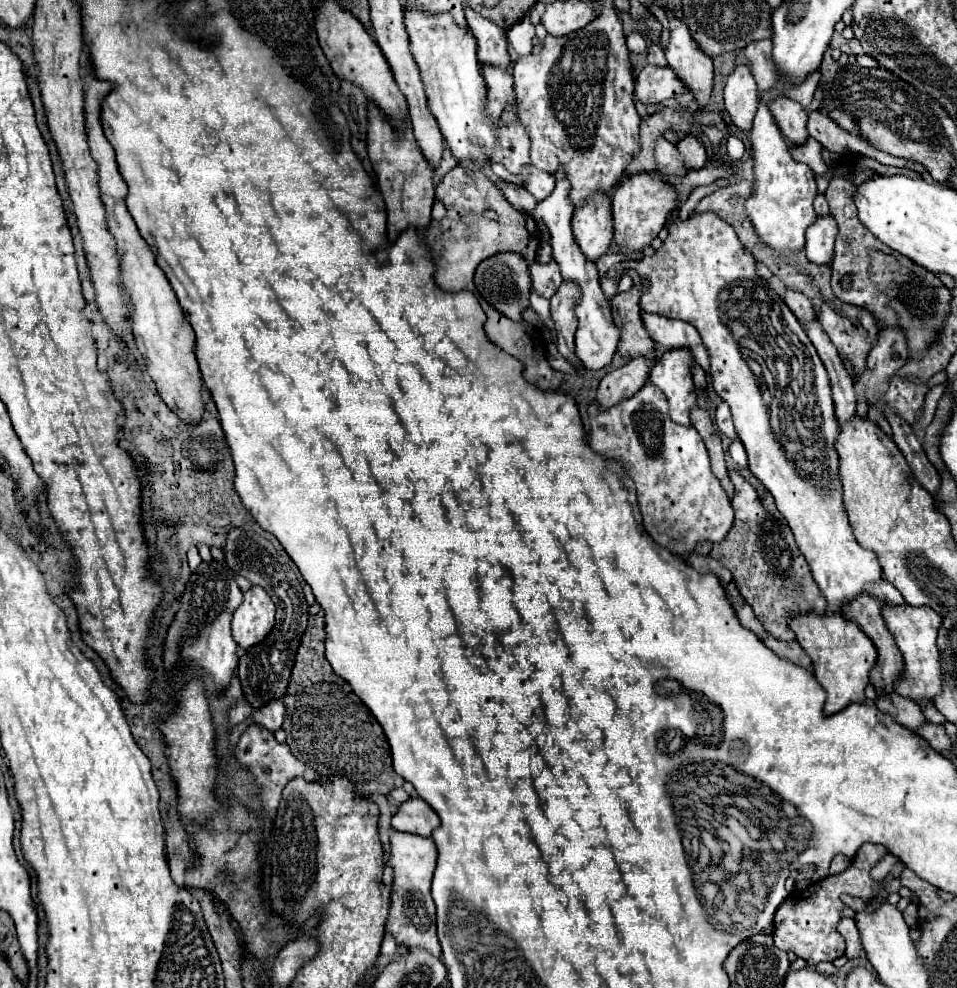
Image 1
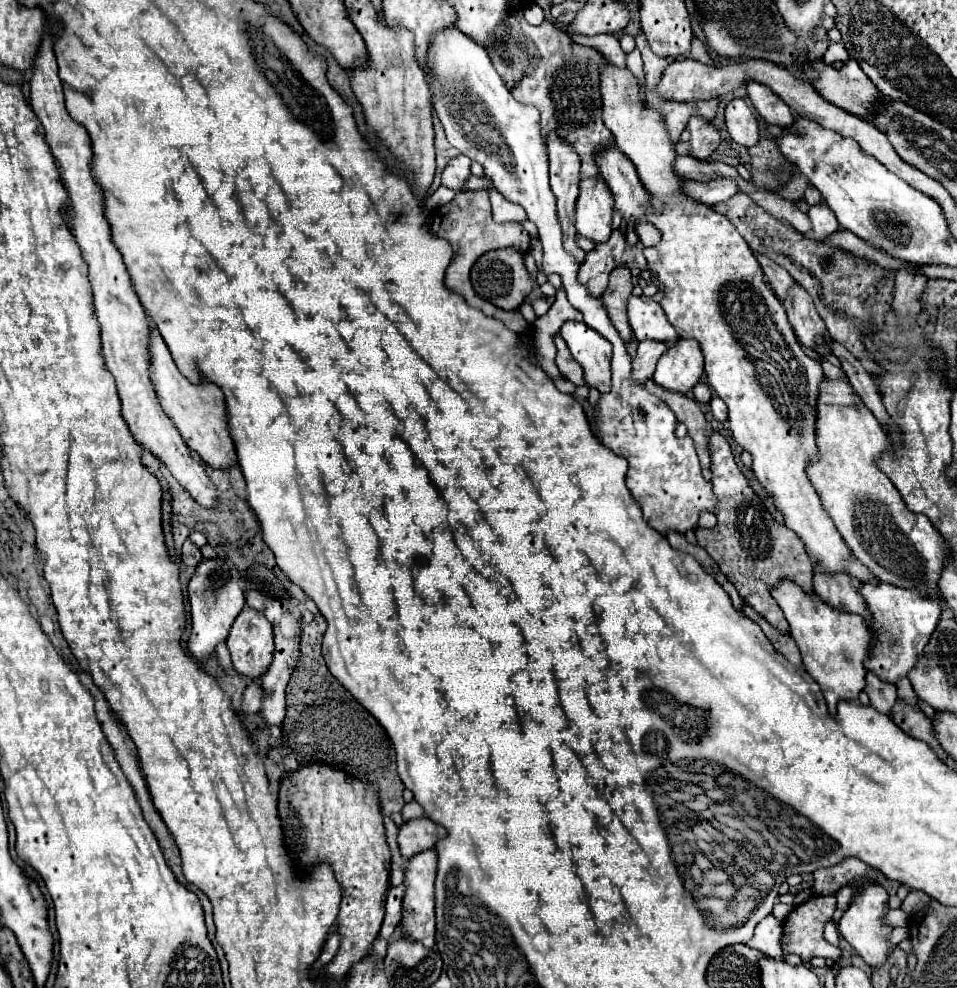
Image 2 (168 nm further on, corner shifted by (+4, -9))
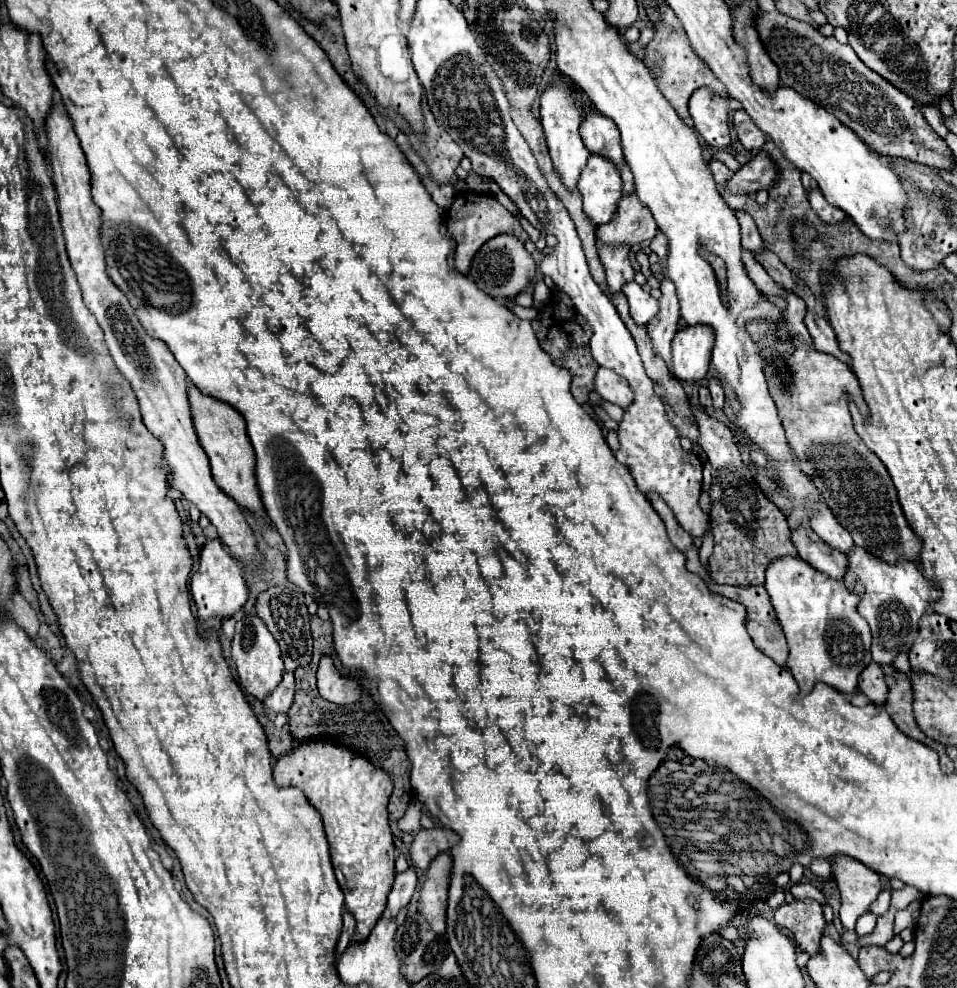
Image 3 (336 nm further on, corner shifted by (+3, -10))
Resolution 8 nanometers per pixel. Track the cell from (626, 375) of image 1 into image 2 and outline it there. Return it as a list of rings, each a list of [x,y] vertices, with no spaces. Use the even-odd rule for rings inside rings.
[[[639,342],[637,356],[633,358],[633,382],[635,384],[645,384],[651,374],[655,372],[657,360],[665,354],[667,346],[659,342]]]

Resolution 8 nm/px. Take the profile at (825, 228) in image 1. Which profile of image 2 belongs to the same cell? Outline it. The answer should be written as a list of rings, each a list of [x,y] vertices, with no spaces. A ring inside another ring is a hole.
[[[825,204],[811,206],[807,210],[807,214],[809,214],[809,220],[811,220],[811,236],[809,238],[815,244],[821,244],[825,238],[829,238],[839,228],[835,214]]]

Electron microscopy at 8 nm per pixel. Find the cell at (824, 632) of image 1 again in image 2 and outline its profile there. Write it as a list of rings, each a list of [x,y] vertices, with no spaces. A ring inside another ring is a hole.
[[[781,582],[775,590],[771,590],[771,594],[789,622],[789,634],[799,646],[805,670],[819,684],[829,706],[829,714],[835,716],[839,700],[857,700],[859,692],[865,688],[865,660],[871,650],[871,630],[867,622],[863,622],[857,614],[843,614],[823,606],[817,596],[807,598],[807,594],[803,594],[803,590],[799,590],[793,582]]]

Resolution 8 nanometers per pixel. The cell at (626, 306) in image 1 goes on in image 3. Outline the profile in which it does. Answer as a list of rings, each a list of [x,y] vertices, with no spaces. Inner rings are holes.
[[[598,243],[598,255],[606,269],[608,287],[612,293],[618,293],[628,279],[634,279],[634,269],[630,265],[630,247],[628,245],[604,245]]]

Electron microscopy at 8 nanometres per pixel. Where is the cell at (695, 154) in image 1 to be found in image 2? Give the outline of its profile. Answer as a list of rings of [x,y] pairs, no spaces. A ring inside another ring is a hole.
[[[695,116],[691,118],[687,128],[689,128],[689,146],[691,146],[689,156],[697,160],[709,160],[709,156],[713,154],[713,150],[719,144],[719,132],[715,130],[715,126]]]

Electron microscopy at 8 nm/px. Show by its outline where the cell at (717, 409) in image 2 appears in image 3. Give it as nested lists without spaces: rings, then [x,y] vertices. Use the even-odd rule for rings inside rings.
[[[710,379],[708,381],[708,389],[710,389],[712,399],[714,399],[714,409],[722,409],[722,405],[724,405],[724,389],[722,389],[720,381],[718,379]]]

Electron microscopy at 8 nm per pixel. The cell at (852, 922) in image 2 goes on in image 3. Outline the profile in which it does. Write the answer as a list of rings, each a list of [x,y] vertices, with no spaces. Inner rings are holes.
[[[834,855],[828,861],[832,865],[830,871],[842,897],[842,925],[846,929],[854,929],[856,919],[868,911],[870,903],[874,903],[882,891],[880,875],[848,855]]]

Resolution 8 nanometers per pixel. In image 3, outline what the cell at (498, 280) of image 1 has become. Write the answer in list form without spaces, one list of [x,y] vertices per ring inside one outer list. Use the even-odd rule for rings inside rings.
[[[500,233],[496,235],[496,239],[486,241],[478,253],[472,259],[472,267],[470,267],[470,277],[476,281],[476,285],[492,295],[492,297],[514,297],[520,291],[524,291],[530,281],[534,281],[536,277],[536,263],[532,259],[532,255],[524,249],[524,243],[520,239],[516,239],[514,235],[508,233]]]

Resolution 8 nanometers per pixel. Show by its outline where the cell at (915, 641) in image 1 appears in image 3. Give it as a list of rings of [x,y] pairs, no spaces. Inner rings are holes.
[[[856,545],[846,553],[846,557],[848,571],[844,583],[854,585],[852,581],[862,581],[866,587],[864,597],[858,603],[858,611],[862,617],[866,617],[872,629],[872,657],[880,665],[892,663],[896,655],[912,649],[918,631],[918,621],[926,613],[926,607],[938,597],[938,591],[934,589],[932,581],[920,573],[918,565],[910,563],[908,559],[898,559],[894,565],[890,565]]]

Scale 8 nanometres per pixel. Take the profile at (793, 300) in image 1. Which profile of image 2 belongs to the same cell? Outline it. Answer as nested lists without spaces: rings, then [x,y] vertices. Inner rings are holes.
[[[757,254],[757,260],[759,260],[759,264],[761,264],[761,268],[763,268],[763,274],[767,276],[769,286],[771,286],[771,290],[775,292],[775,296],[777,296],[779,300],[785,300],[787,294],[789,294],[789,290],[795,286],[795,280],[787,274],[787,270],[783,270],[781,266],[777,266],[773,260],[763,258],[763,256],[759,256],[759,254]]]

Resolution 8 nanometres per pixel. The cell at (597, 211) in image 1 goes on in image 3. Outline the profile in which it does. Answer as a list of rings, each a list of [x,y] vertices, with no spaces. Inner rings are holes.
[[[590,155],[578,181],[584,199],[584,211],[594,225],[604,225],[612,219],[622,197],[622,179],[618,167],[602,157]]]

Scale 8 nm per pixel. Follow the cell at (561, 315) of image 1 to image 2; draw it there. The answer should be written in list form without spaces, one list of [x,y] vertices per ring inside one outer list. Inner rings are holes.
[[[615,230],[611,238],[603,246],[595,246],[593,252],[585,256],[585,262],[579,270],[579,284],[583,284],[593,298],[601,298],[607,288],[609,272],[613,268],[627,266],[647,270],[647,262],[643,256],[643,244],[629,246],[621,230]]]

